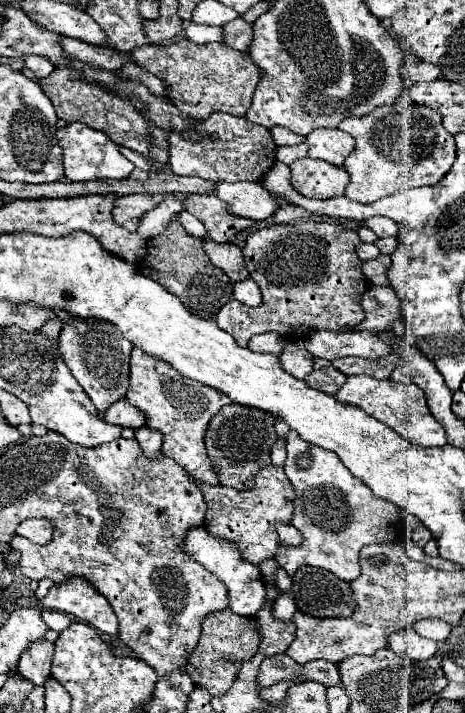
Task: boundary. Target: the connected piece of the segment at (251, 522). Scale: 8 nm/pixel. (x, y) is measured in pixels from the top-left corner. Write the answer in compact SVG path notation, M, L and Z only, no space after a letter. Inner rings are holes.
M268 466L256 476L256 484L248 492L238 492L234 488L226 486L206 486L202 482L196 482L202 490L208 510L206 510L206 528L218 536L228 536L228 540L234 540L238 548L242 548L242 556L250 560L252 564L260 564L264 560L270 560L276 556L278 550L278 534L276 524L284 522L290 524L292 520L292 500L294 500L294 488L290 480L286 480L286 474L282 468Z

